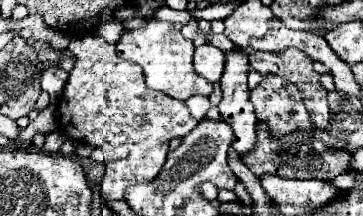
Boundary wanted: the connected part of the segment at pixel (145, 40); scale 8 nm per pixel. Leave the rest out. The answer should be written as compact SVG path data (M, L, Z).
M150 18L144 28L124 30L122 38L116 42L116 50L120 52L120 58L130 58L144 68L146 86L152 90L164 90L166 94L170 94L172 98L178 98L178 100L186 100L196 94L200 94L200 96L212 94L212 84L208 84L208 80L200 78L192 66L192 56L194 56L192 40L186 40L168 22Z

